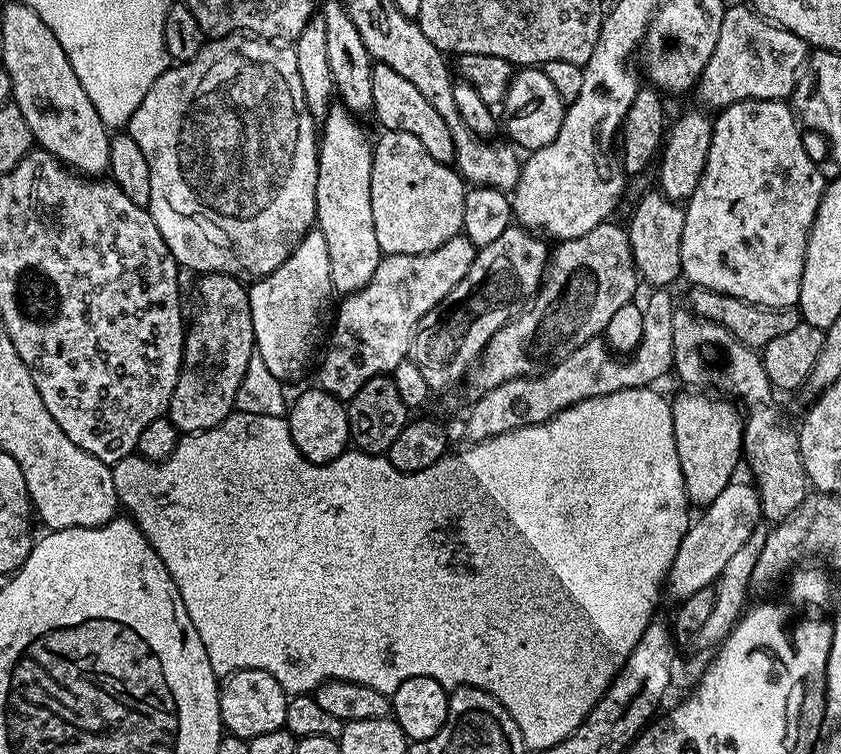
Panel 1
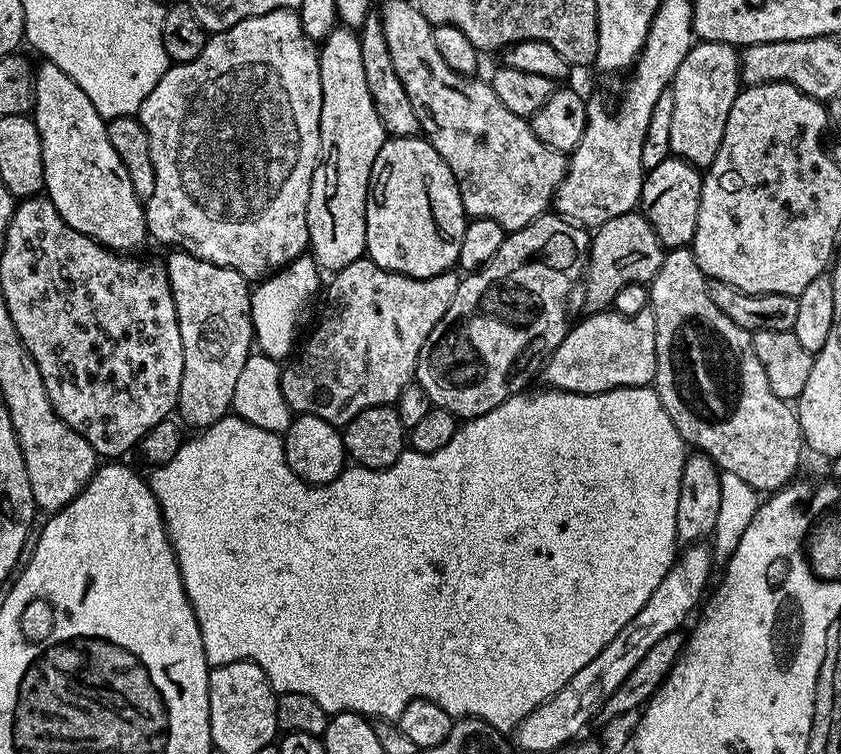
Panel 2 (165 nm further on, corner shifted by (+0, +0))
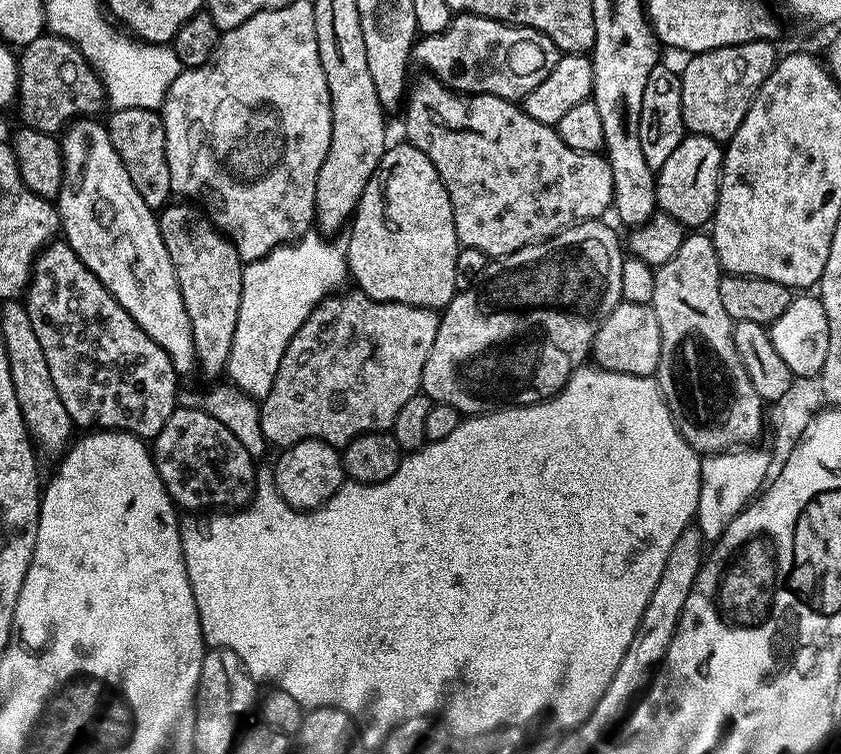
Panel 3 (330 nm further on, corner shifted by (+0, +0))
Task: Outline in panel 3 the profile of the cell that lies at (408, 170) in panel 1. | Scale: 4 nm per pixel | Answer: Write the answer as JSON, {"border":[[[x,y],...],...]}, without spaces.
{"border":[[[407,142],[393,148],[391,145],[376,167],[376,175],[370,178],[352,218],[356,221],[356,231],[353,232],[348,271],[351,279],[356,279],[355,287],[359,291],[378,302],[398,302],[433,310],[447,308],[458,291],[456,263],[461,246],[454,239],[454,214],[446,186],[438,170],[434,170],[434,162],[430,162],[422,150]]]}

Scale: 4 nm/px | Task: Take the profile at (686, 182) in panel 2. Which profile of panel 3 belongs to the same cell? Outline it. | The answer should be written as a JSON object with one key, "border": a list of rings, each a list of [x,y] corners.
{"border":[[[685,135],[683,142],[666,158],[666,163],[656,173],[656,206],[670,214],[688,230],[700,230],[716,213],[720,171],[724,165],[724,148],[721,141],[705,136]]]}

